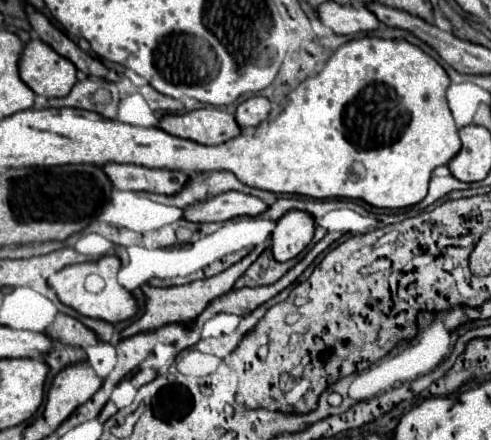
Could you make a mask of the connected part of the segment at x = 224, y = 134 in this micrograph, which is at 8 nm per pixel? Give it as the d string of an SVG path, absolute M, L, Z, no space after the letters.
M200 108L182 116L164 116L160 120L160 128L174 136L194 140L206 146L222 144L242 132L236 122L236 116L218 108Z

